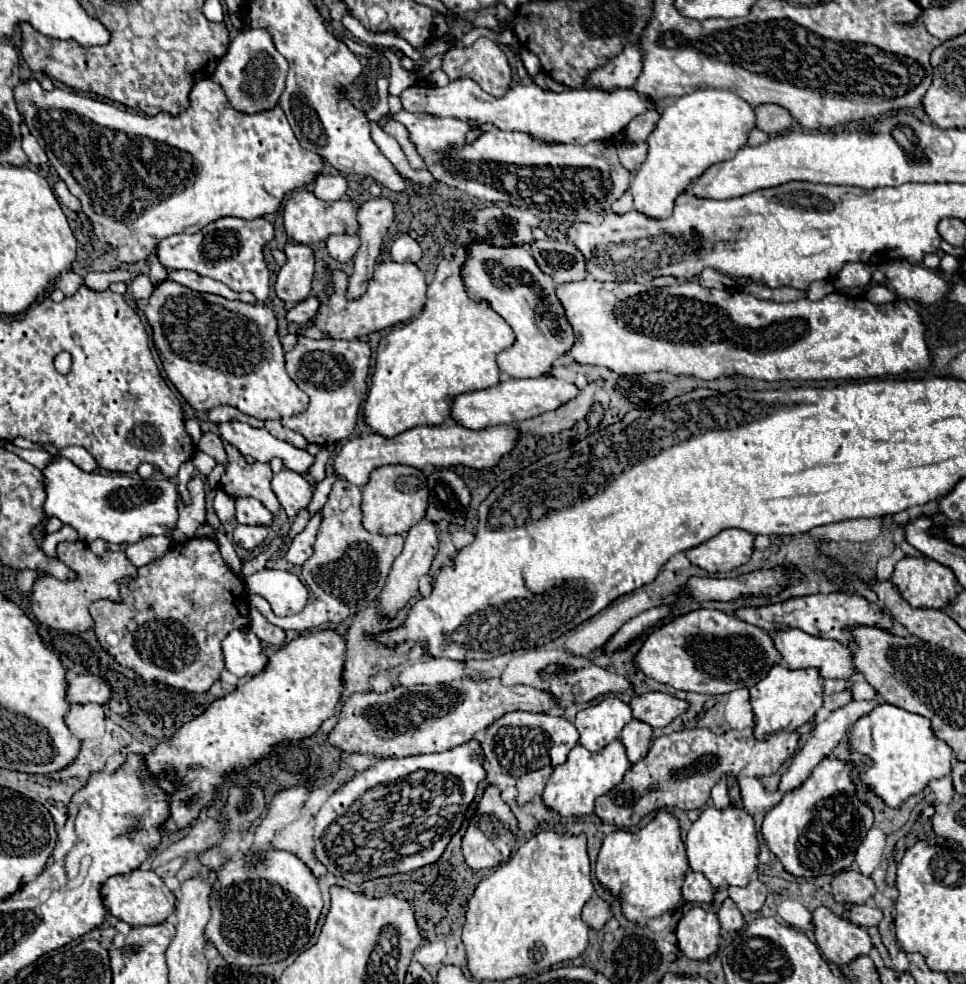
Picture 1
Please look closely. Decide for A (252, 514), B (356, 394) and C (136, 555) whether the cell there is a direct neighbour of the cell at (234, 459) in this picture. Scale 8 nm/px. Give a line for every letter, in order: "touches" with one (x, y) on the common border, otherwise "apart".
A: touches (258, 500)
B: apart
C: apart

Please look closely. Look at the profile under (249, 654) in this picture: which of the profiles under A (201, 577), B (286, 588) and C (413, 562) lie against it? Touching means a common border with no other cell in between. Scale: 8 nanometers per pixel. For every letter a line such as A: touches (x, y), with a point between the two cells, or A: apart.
A: touches (222, 641)
B: apart
C: apart

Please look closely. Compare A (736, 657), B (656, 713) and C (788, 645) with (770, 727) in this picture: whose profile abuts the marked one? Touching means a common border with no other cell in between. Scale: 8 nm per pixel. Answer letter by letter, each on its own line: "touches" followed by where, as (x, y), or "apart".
A: touches (765, 674)
B: apart
C: touches (805, 668)

